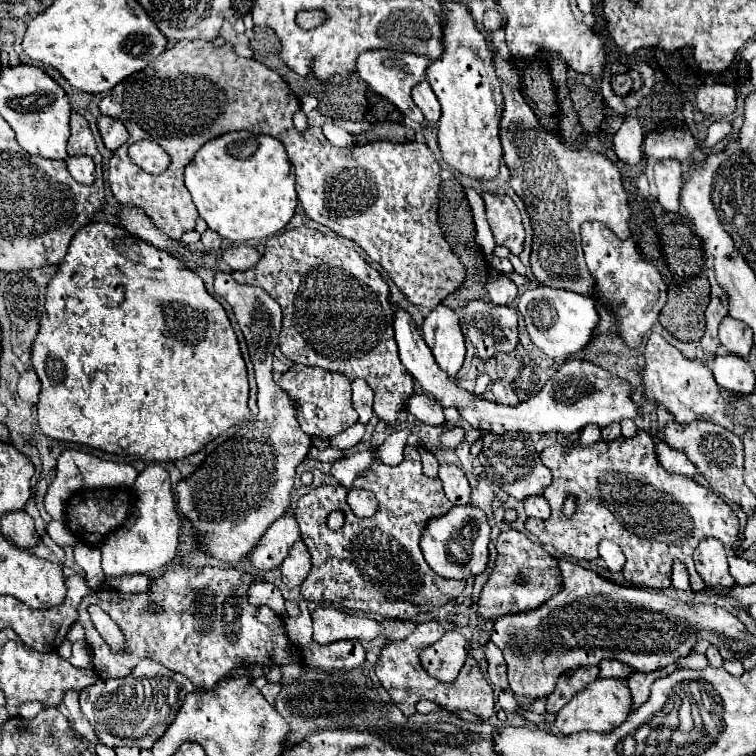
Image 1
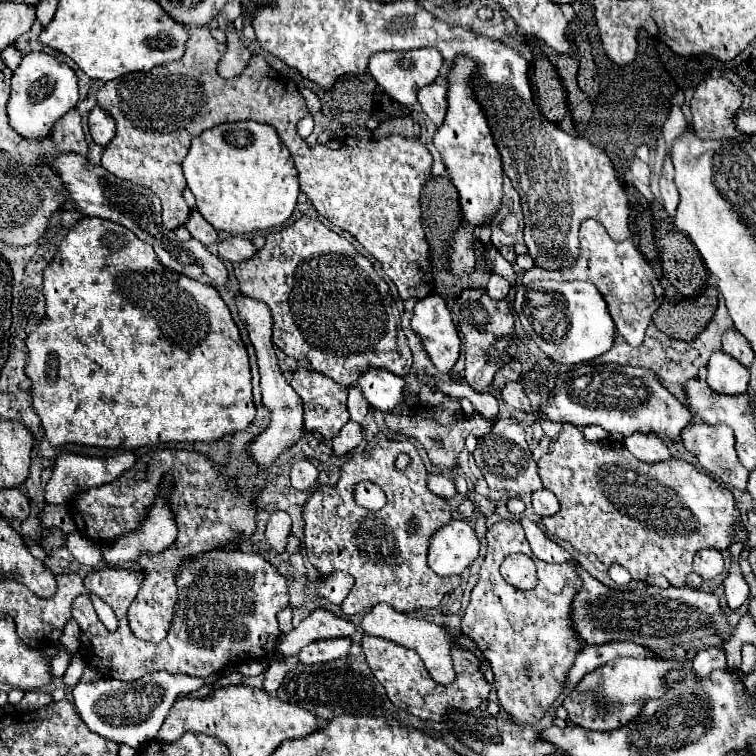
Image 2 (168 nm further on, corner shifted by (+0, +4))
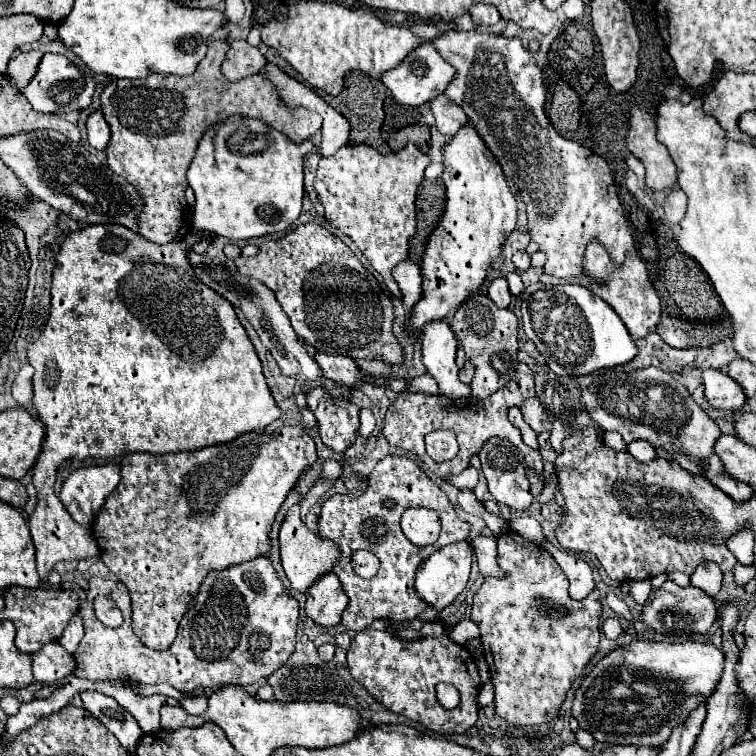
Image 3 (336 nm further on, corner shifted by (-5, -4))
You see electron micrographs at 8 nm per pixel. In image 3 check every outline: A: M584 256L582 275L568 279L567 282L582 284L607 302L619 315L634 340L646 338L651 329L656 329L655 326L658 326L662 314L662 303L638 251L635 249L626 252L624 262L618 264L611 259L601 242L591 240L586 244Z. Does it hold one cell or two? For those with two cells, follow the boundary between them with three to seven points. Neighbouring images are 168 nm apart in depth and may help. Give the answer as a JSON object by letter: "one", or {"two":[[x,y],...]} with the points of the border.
{"A":"one"}

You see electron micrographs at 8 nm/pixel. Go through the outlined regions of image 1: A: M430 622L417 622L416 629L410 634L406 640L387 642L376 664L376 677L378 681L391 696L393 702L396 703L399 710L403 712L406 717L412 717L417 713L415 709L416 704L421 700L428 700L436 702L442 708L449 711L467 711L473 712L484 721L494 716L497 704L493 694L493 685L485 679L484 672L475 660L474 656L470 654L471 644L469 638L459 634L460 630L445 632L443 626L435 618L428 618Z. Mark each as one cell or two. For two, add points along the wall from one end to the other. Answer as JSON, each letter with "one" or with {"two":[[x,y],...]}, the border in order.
{"A":{"two":[[445,632],[420,652],[421,664],[431,675],[442,681],[453,680],[469,652]]}}

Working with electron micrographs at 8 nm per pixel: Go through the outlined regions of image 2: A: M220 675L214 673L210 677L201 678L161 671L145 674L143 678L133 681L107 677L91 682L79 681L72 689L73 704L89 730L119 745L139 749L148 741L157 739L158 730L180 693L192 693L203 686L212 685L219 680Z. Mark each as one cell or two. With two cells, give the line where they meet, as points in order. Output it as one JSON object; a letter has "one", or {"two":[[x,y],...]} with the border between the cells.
{"A":"one"}

